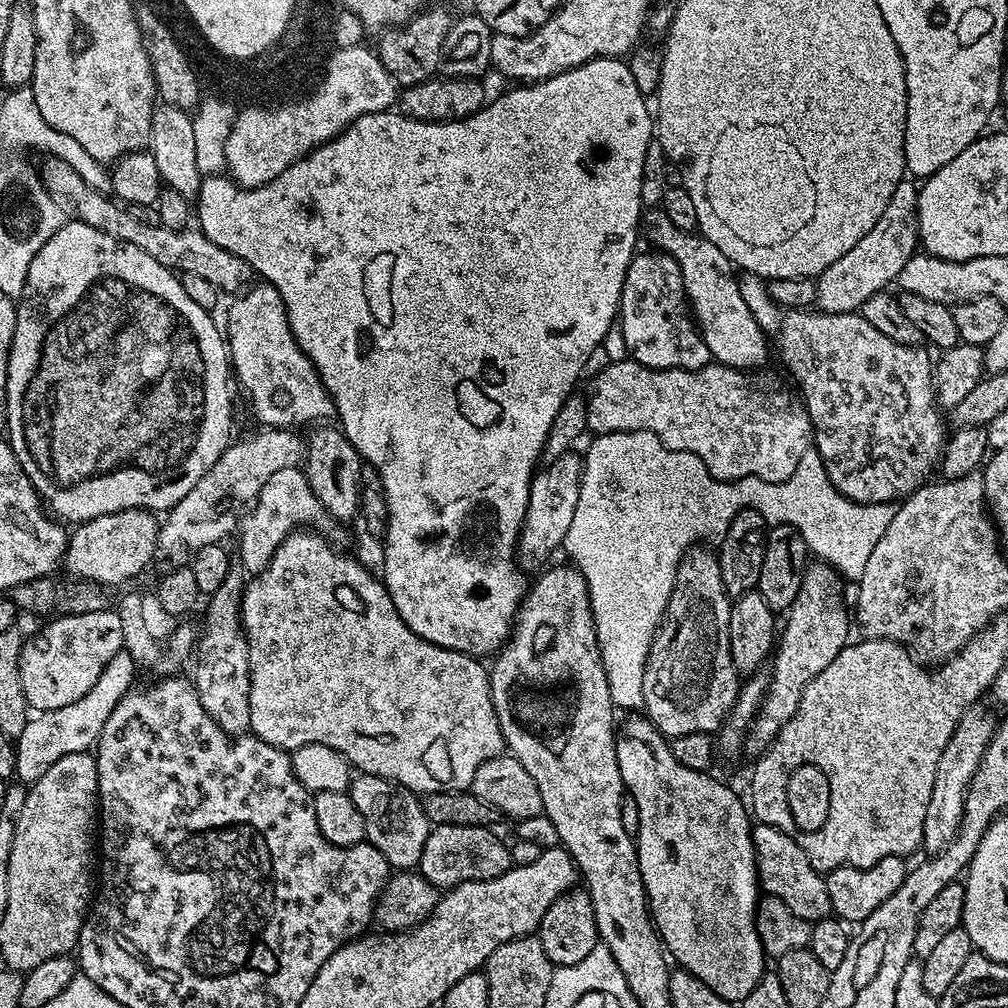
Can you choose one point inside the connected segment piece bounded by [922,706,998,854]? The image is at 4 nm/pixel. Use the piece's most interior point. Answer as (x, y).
(967, 746)

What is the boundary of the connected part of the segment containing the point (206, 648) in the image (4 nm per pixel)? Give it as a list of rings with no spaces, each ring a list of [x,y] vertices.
[[[233,562],[222,586],[208,597],[208,610],[204,614],[204,629],[199,629],[198,643],[194,648],[196,656],[196,676],[194,683],[202,706],[214,718],[221,730],[229,734],[244,734],[250,728],[250,650],[244,637],[244,624],[240,620],[240,599],[244,597],[246,573],[243,565]]]

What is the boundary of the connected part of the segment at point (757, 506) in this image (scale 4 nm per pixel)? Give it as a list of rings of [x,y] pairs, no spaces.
[[[613,434],[610,436],[596,436],[593,444],[589,446],[588,453],[583,453],[584,473],[580,479],[580,493],[578,494],[578,506],[574,510],[574,518],[570,521],[570,530],[566,534],[562,545],[563,551],[568,551],[571,563],[582,574],[582,578],[588,587],[590,594],[590,606],[592,607],[592,617],[596,627],[596,637],[598,638],[598,650],[602,654],[602,666],[606,670],[606,682],[610,686],[610,698],[617,709],[632,708],[628,710],[640,710],[644,707],[644,695],[642,694],[642,674],[646,674],[646,658],[650,654],[652,640],[656,636],[656,629],[660,626],[660,619],[664,617],[666,606],[670,602],[670,594],[674,590],[676,581],[676,571],[680,569],[680,562],[686,553],[699,540],[719,541],[720,537],[726,534],[730,522],[743,508],[753,508],[762,514],[762,518],[769,526],[788,524],[801,534],[805,540],[807,551],[811,553],[817,561],[832,565],[843,577],[845,581],[852,580],[858,582],[862,578],[862,570],[866,570],[866,562],[870,559],[870,554],[874,551],[874,546],[878,546],[878,540],[882,534],[886,534],[886,528],[894,518],[896,508],[892,504],[856,504],[853,500],[846,499],[834,485],[826,474],[826,466],[822,458],[814,450],[802,454],[802,462],[782,482],[766,482],[757,476],[747,476],[741,480],[720,480],[706,470],[706,466],[694,454],[689,452],[676,452],[673,448],[667,448],[657,436],[651,434]]]

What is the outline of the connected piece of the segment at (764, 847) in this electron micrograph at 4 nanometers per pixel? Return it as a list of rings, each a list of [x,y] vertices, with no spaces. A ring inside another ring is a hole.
[[[757,823],[752,829],[752,841],[756,851],[756,874],[761,889],[774,898],[782,898],[794,914],[809,923],[816,923],[831,915],[832,903],[829,890],[826,889],[826,878],[810,864],[810,858],[802,850],[799,839],[785,829],[772,824]]]

